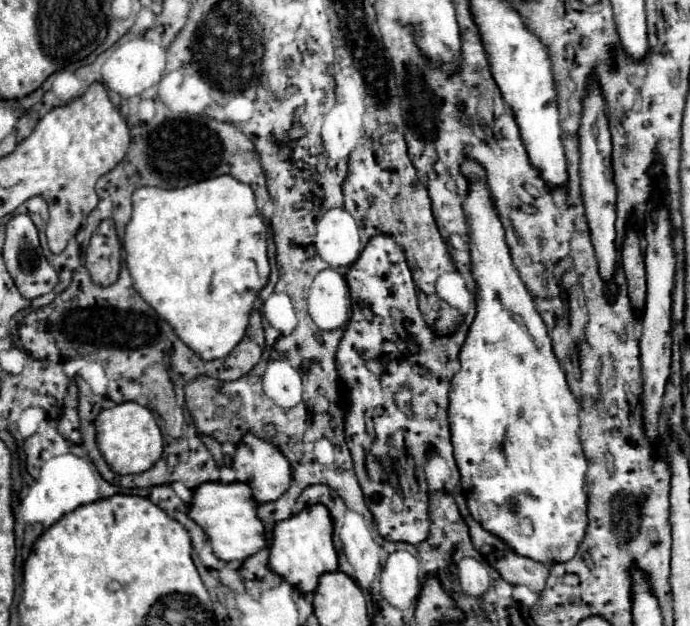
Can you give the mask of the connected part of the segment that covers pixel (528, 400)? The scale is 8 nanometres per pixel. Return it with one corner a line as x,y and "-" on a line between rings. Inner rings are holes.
464,157
460,171
468,179
468,195
462,209
468,223
472,277
480,297
480,301
476,301
476,317
460,351
460,371
452,379
448,407
454,457
462,483
468,483
462,489
472,517
478,517
486,531
498,535
518,555
546,565
566,563
576,555
588,525
588,495
584,491
588,461
578,437
580,405
570,393
564,371
552,353
544,321
538,315
516,267
512,265
506,231
486,181
486,169
476,159

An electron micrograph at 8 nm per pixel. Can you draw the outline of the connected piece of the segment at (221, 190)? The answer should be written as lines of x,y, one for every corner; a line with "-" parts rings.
222,175
184,189
138,187
132,193
132,219
126,227
124,249
138,295
142,295
142,299
174,327
174,333
198,357
204,361
222,359
242,341
254,301
266,287
270,275
266,225
258,215
250,185
244,185
230,175

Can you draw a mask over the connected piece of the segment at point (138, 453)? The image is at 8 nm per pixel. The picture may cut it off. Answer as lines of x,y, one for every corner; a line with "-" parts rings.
126,401
126,403
118,403
114,407
102,409
98,415
98,423
96,423
96,443
98,449
102,453
102,457
106,459
108,467
114,473
120,475
128,475
128,473
142,473
146,469
150,469
162,455
162,433
150,413
150,409

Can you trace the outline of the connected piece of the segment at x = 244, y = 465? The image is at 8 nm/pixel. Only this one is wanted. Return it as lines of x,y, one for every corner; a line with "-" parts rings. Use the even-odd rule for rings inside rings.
248,433
242,439
242,443
238,445
238,453
236,453
234,461
232,461
232,467
236,471
236,479
240,483
246,483
246,485
252,487
256,503
268,503
268,501
280,499
286,493
286,489
288,489
288,485
292,481
288,459
274,445
262,441
260,437
256,437
252,433

